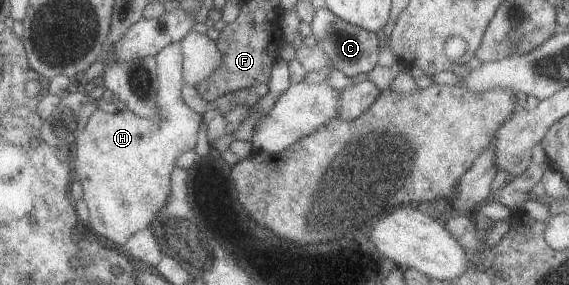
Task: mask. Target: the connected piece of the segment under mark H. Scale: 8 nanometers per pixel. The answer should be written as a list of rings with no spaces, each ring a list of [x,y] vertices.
[[[173,42],[172,44],[166,45],[157,55],[154,55],[154,60],[156,63],[156,79],[157,79],[157,93],[155,96],[155,109],[157,113],[153,117],[137,117],[133,113],[129,113],[127,109],[116,111],[115,113],[104,112],[101,109],[96,108],[93,113],[89,115],[85,125],[83,126],[83,131],[77,135],[77,139],[72,143],[71,147],[67,149],[71,158],[72,177],[79,179],[80,186],[82,187],[81,199],[85,201],[88,211],[88,223],[87,225],[97,233],[100,237],[104,237],[108,244],[115,243],[115,245],[123,245],[127,241],[128,237],[131,237],[136,231],[140,229],[147,228],[153,217],[157,215],[159,209],[165,208],[167,205],[167,199],[169,199],[169,175],[174,169],[175,159],[177,156],[185,153],[196,144],[197,131],[201,127],[201,115],[191,110],[179,97],[179,90],[181,89],[181,65],[182,57],[180,53],[180,45],[178,42]]]

